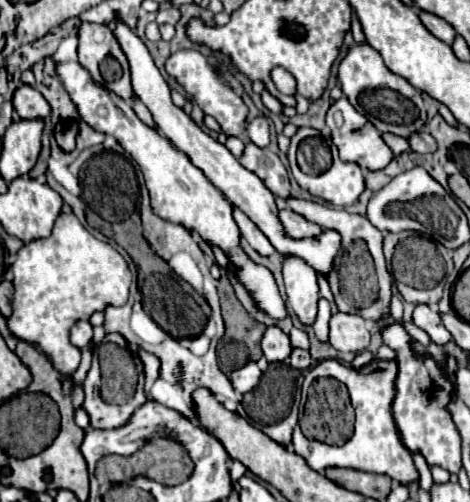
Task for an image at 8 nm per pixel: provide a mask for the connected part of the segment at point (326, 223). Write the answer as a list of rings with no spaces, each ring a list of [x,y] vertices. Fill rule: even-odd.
[[[290,195],[286,199],[286,203],[294,213],[300,213],[308,221],[318,223],[324,229],[336,229],[342,237],[342,251],[336,257],[334,271],[330,275],[330,287],[332,287],[332,293],[336,299],[336,307],[340,311],[358,313],[368,321],[380,321],[382,317],[388,317],[390,315],[390,297],[392,297],[390,285],[394,280],[387,269],[383,254],[383,234],[366,217],[346,213],[344,209],[324,207],[320,203],[300,199],[296,195]]]

